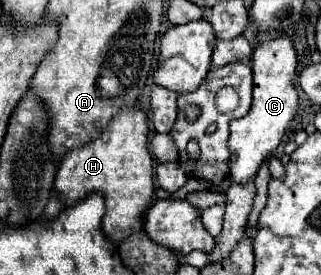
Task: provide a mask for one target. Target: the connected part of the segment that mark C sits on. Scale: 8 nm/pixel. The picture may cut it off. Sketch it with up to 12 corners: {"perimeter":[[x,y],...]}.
{"perimeter":[[289,34],[251,58],[253,106],[231,122],[231,180],[247,182],[299,108]]}

